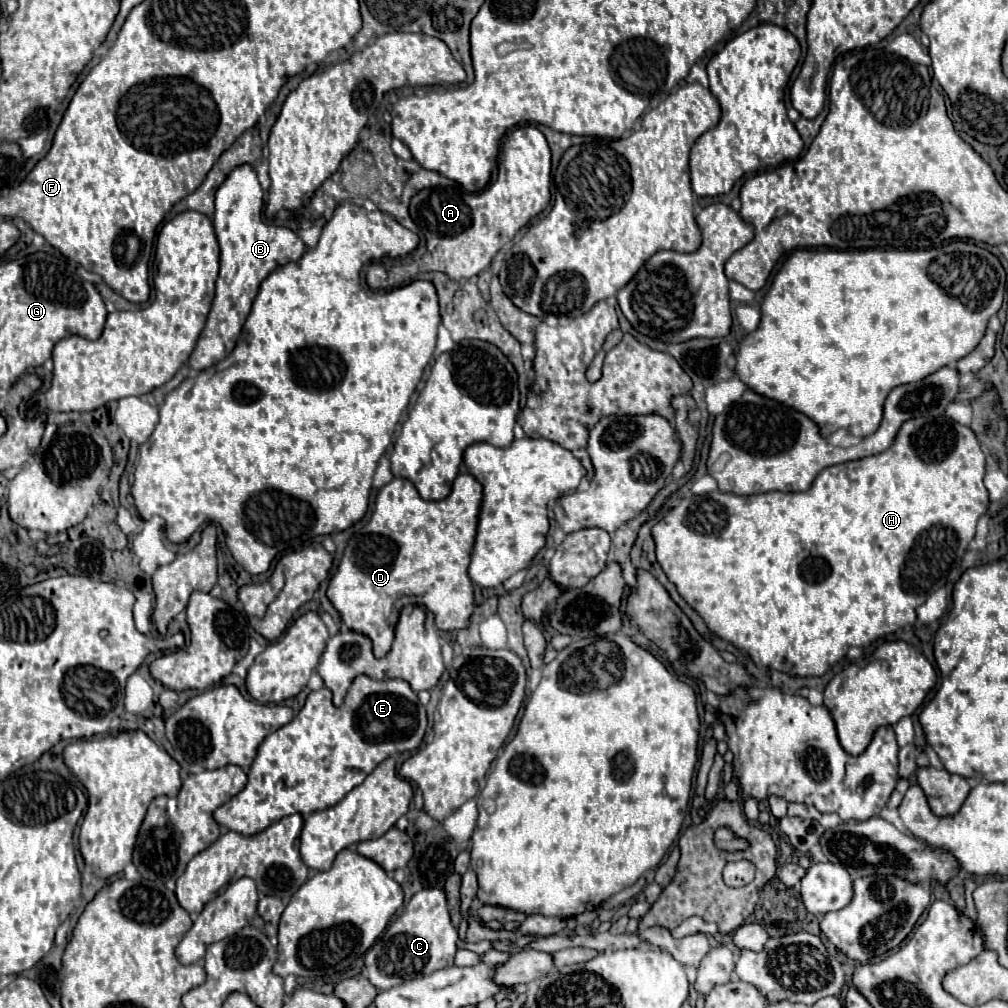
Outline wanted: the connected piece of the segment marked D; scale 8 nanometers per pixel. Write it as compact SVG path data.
M457 475L453 481L453 491L449 497L439 501L425 501L415 491L413 483L407 479L393 479L385 487L381 487L375 511L371 515L371 521L355 535L351 537L343 559L337 567L337 573L329 581L327 597L335 605L335 609L341 613L341 619L345 625L353 631L359 631L363 635L369 635L373 641L373 653L377 657L385 657L391 649L391 639L395 635L397 617L393 617L391 605L395 609L395 603L405 595L421 595L421 605L425 605L431 613L435 613L435 625L441 631L459 631L467 629L471 625L471 615L475 611L475 591L473 583L469 579L469 561L471 561L471 549L477 535L477 517L481 511L483 501L483 487L473 475Z

